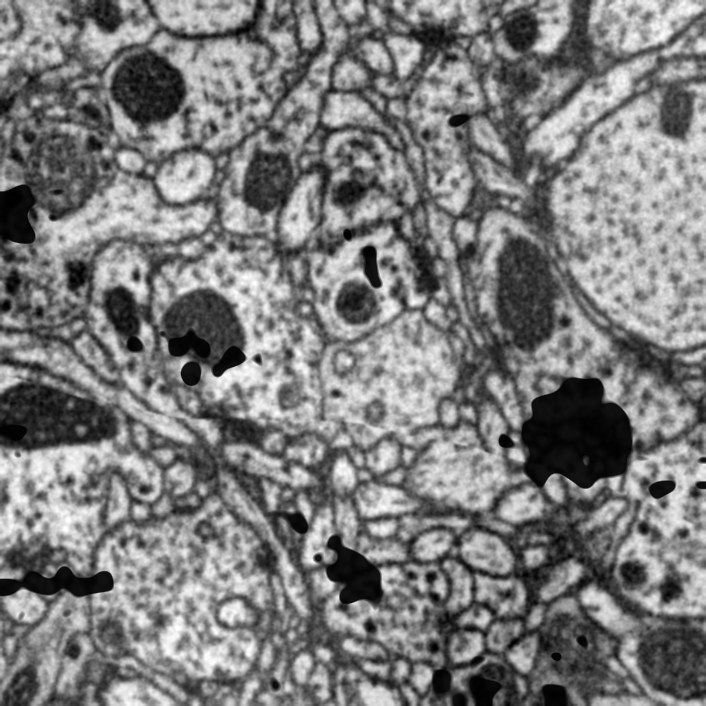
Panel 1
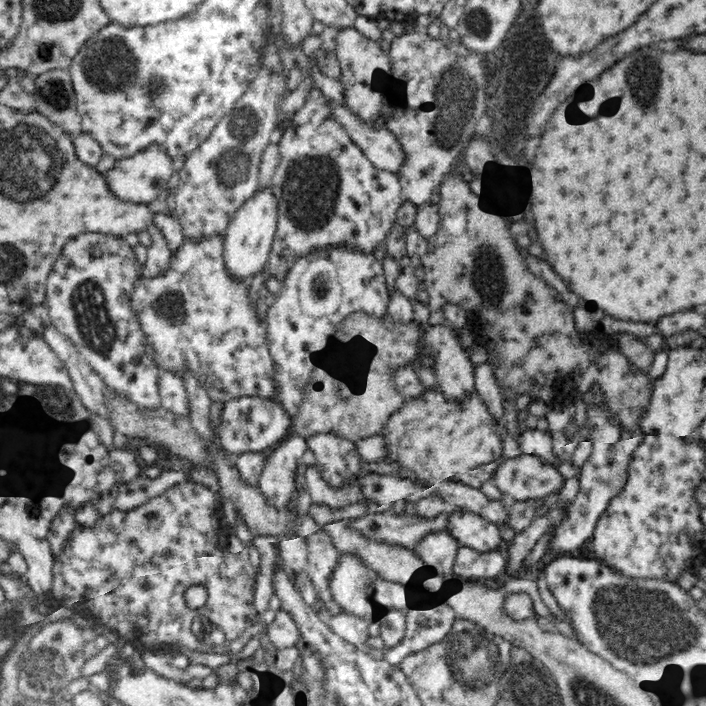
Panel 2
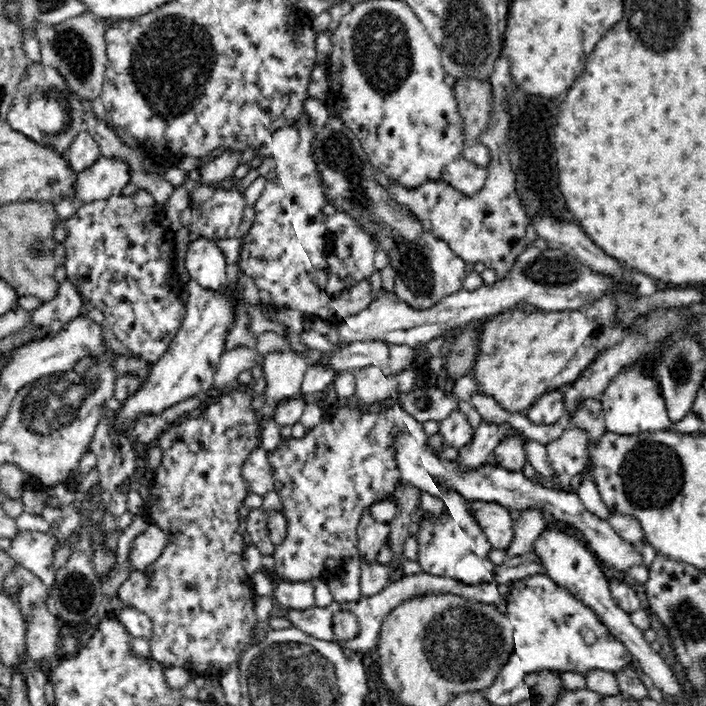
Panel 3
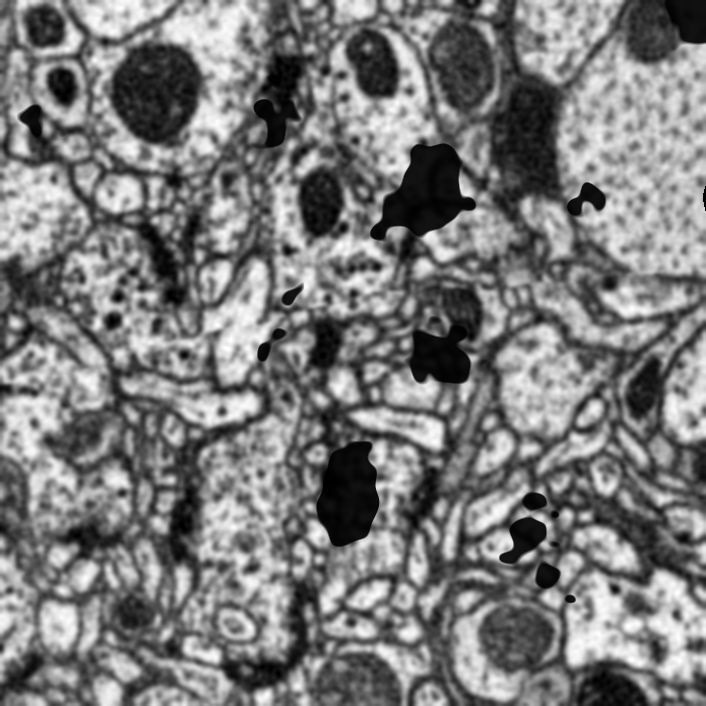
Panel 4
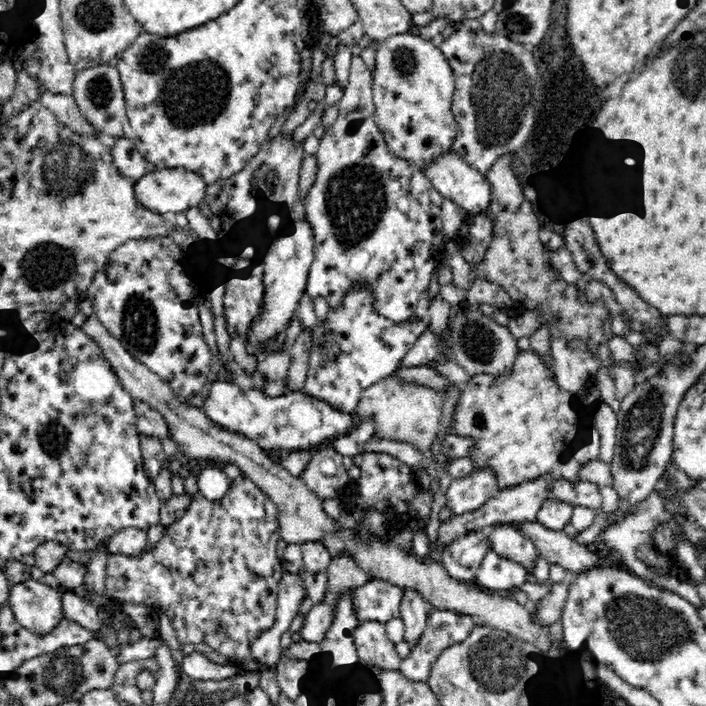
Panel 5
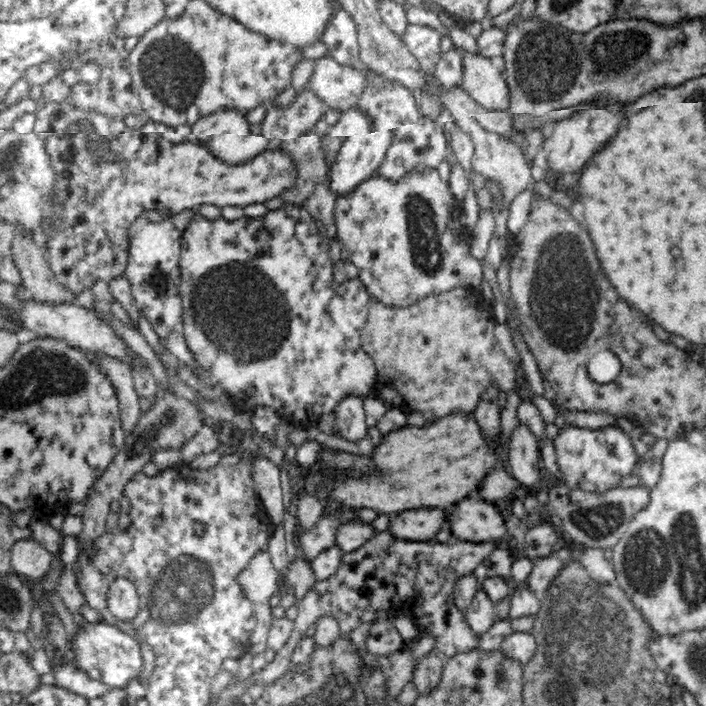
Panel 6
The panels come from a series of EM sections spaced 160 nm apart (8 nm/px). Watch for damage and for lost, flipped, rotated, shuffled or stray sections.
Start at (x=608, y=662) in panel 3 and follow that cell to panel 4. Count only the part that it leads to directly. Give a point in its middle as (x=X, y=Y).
(x=608, y=619)

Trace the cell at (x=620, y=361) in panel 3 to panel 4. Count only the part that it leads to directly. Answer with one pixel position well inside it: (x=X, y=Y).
(x=586, y=445)

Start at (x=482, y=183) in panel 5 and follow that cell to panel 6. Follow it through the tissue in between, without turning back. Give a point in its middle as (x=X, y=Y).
(x=341, y=86)

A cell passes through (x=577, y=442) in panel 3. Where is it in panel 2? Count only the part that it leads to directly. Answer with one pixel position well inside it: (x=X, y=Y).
(x=529, y=477)

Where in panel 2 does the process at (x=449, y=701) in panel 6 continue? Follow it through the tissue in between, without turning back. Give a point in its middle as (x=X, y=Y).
(x=458, y=680)

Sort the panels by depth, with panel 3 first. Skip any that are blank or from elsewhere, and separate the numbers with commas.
3, 4, 5, 2, 1, 6

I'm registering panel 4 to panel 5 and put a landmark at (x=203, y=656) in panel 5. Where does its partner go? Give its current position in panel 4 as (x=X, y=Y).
(x=210, y=649)

